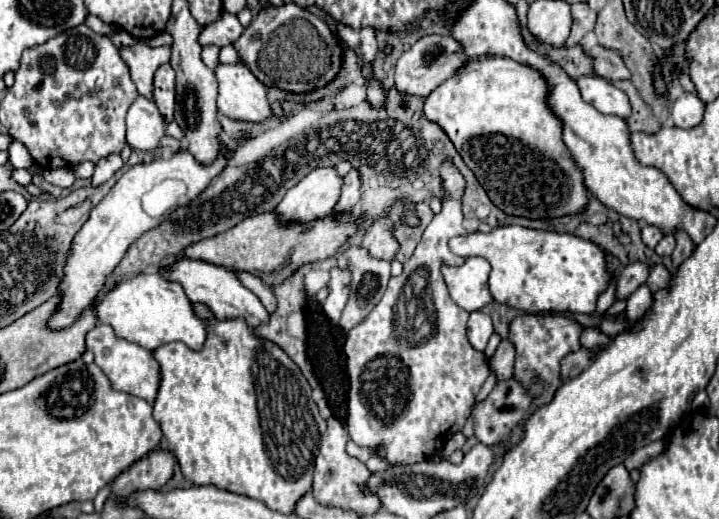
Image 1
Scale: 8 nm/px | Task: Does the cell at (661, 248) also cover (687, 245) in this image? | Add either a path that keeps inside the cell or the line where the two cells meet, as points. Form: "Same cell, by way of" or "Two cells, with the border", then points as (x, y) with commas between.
Two cells, with the border (669, 259), (671, 257), (671, 254), (673, 253), (673, 250), (675, 250), (675, 246), (677, 245), (677, 239), (675, 238), (674, 233)

